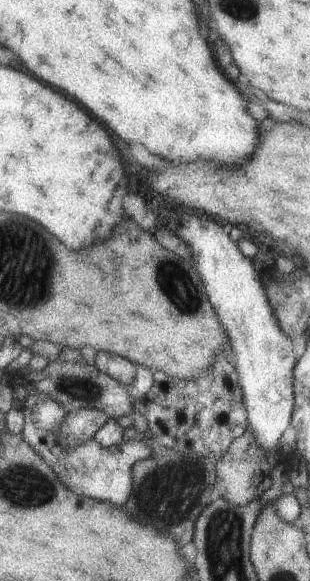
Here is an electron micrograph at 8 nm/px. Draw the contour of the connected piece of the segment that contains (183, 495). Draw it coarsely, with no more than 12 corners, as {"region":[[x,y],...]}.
{"region":[[157,446],[133,464],[122,506],[191,541],[217,496],[215,458]]}

